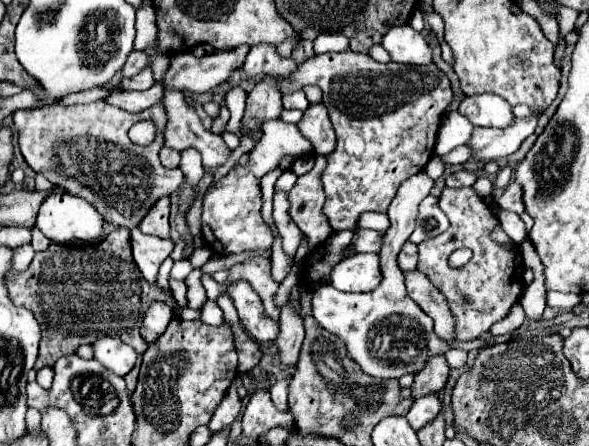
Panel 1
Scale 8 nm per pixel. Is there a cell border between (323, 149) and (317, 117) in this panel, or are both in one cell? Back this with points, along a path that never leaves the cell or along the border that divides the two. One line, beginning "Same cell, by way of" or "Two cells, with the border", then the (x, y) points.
Same cell, by way of (317, 134)

